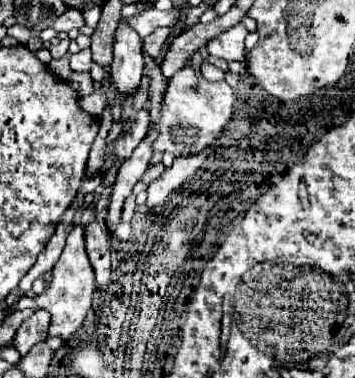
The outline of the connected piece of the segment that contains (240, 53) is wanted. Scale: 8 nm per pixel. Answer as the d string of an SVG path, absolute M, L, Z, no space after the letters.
M235 24L233 28L221 32L219 36L215 36L209 44L207 44L207 52L211 56L223 58L227 62L231 60L245 60L245 48L243 48L243 40L249 34L249 30L243 24Z

